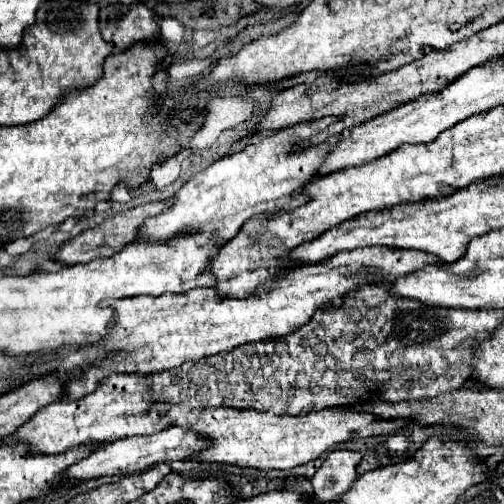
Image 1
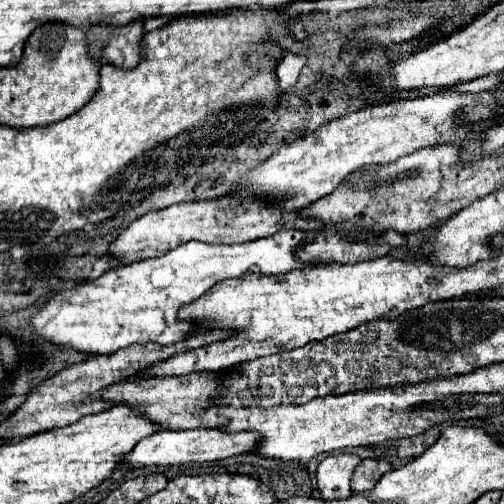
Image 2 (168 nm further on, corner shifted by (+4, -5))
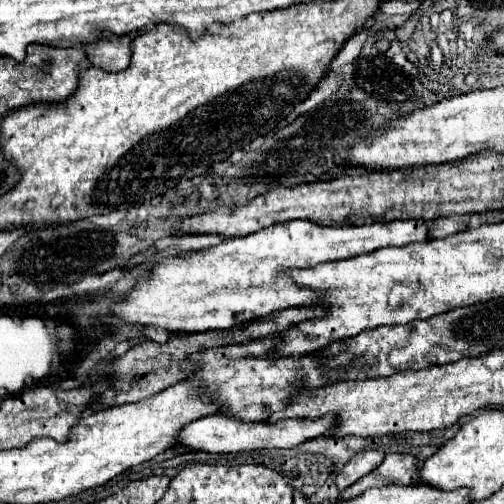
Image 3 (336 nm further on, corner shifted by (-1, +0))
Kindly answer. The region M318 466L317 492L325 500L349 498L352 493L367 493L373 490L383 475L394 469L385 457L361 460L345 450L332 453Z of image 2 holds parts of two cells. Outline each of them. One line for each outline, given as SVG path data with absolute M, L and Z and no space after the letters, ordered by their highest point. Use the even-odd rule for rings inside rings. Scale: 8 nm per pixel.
M345 450L327 456L317 468L317 492L325 500L349 498L352 494L351 480L361 458Z
M387 458L363 459L359 467L355 469L351 480L352 493L361 494L373 490L379 479L387 472L392 472L393 466Z

